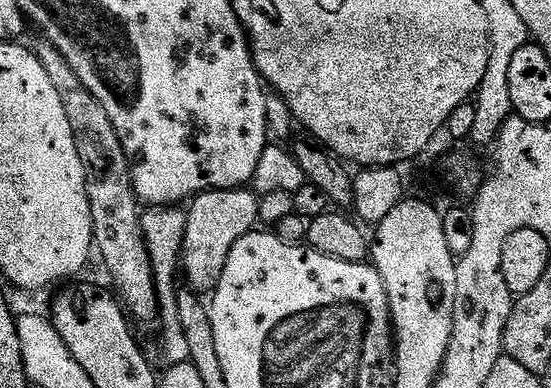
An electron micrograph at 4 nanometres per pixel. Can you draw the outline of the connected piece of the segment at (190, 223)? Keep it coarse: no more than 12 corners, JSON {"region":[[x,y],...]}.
{"region":[[246,187],[189,200],[180,267],[189,290],[220,285],[232,245],[259,226]]}

